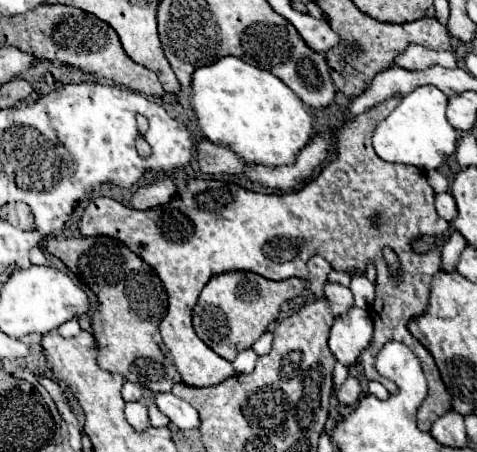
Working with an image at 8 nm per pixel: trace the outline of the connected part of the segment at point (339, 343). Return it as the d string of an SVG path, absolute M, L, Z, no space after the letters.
M352 307L348 313L336 317L330 329L328 347L338 361L344 365L354 365L360 351L372 339L372 319L366 309Z

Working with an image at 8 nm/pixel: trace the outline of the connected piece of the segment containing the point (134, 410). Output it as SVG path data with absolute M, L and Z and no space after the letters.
M134 401L134 403L126 403L126 419L128 423L136 429L136 431L146 431L150 429L150 423L148 423L148 409L146 405Z

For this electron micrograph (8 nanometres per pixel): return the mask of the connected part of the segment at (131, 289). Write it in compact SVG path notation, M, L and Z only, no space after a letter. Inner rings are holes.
M50 237L46 249L58 257L84 285L98 297L98 311L92 315L92 335L96 339L96 361L100 369L118 373L132 383L140 383L154 393L170 391L176 381L182 381L176 367L164 367L164 355L154 341L160 325L160 289L162 301L168 301L166 291L150 265L134 255L124 243L110 237ZM138 357L156 363L134 363Z

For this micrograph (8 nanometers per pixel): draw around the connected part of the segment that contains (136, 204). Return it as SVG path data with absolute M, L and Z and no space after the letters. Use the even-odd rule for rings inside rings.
M158 177L152 185L140 187L130 199L131 207L134 209L152 209L160 203L170 201L176 195L176 185L172 177Z

